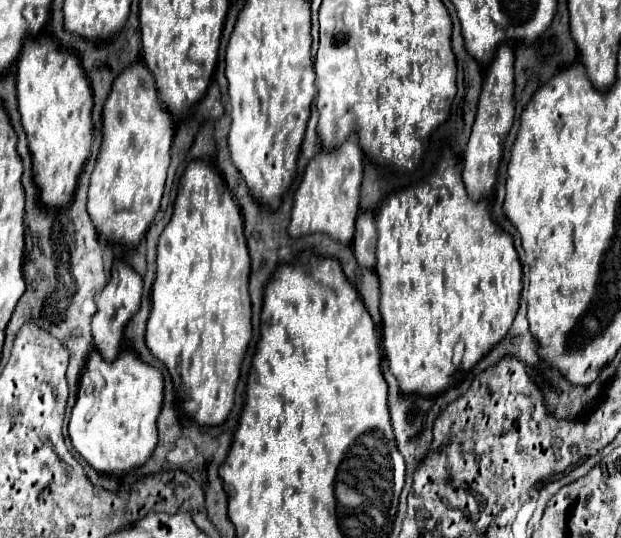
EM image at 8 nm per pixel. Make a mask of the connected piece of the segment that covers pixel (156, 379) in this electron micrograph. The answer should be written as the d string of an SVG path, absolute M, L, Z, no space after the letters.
M121 348L113 362L91 350L81 372L77 402L69 420L69 436L77 454L101 474L123 474L149 460L157 442L157 418L163 406L163 376L143 364L131 348Z

